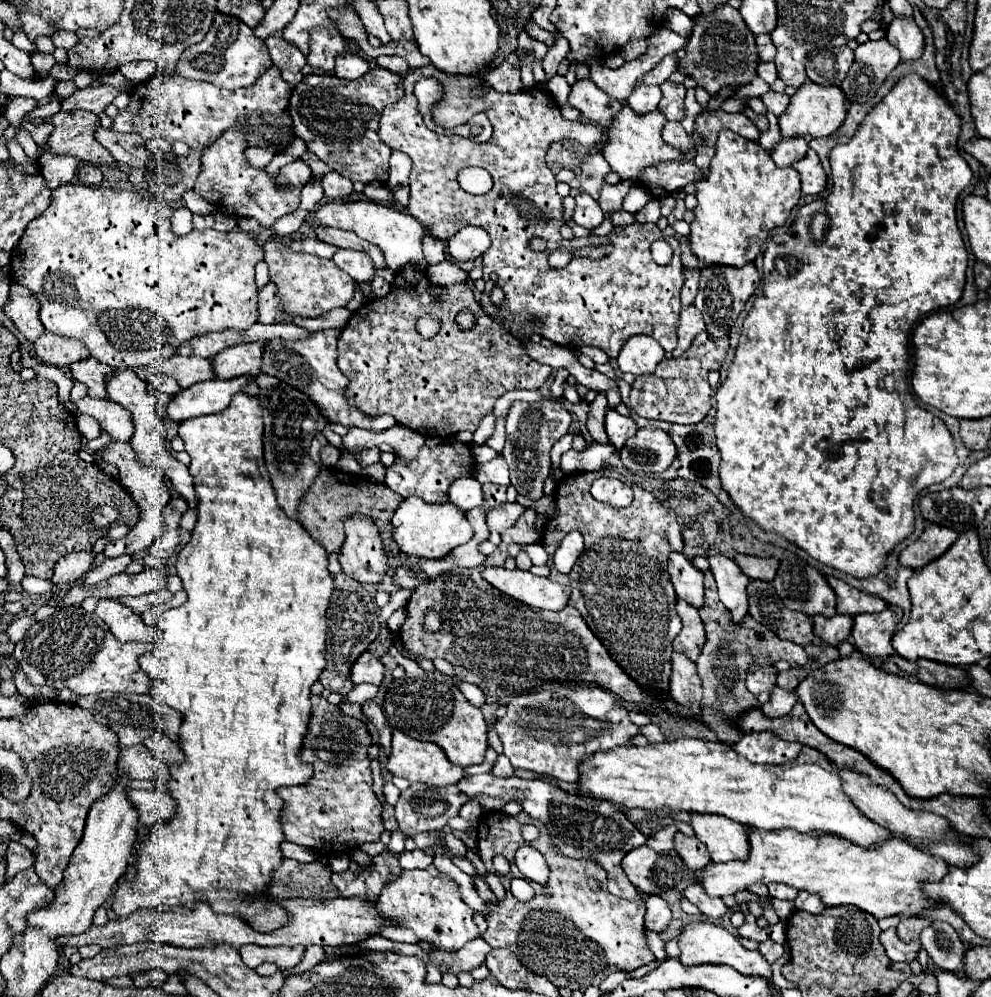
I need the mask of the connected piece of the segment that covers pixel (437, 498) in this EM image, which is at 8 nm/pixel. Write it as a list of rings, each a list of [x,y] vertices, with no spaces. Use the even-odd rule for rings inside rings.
[[[454,441],[454,443],[436,445],[436,447],[424,445],[422,451],[418,451],[414,463],[396,463],[388,467],[384,483],[402,497],[416,495],[426,503],[446,503],[450,485],[460,477],[470,477],[472,469],[474,469],[474,457],[466,443]]]

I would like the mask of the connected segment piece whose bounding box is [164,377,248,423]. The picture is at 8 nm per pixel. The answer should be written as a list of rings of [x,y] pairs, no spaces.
[[[248,377],[234,379],[212,379],[206,383],[196,383],[194,387],[182,389],[170,403],[164,405],[164,413],[168,419],[182,423],[190,417],[212,415],[226,409],[232,395],[240,393],[246,385]]]

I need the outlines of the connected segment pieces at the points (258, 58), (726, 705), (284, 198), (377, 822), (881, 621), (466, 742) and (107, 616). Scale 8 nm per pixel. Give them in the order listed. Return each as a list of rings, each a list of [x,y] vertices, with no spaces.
[[[216,13],[208,35],[200,43],[196,43],[194,47],[188,47],[182,53],[174,71],[182,77],[200,79],[216,87],[238,89],[238,87],[250,87],[260,77],[260,73],[264,73],[270,65],[272,61],[270,61],[266,43],[258,39],[246,23],[242,23],[232,15]]]
[[[710,571],[704,573],[704,589],[706,589],[706,597],[704,597],[704,607],[700,611],[700,619],[706,631],[706,645],[696,661],[698,675],[704,687],[702,719],[706,727],[716,733],[718,741],[726,745],[734,745],[744,735],[744,731],[736,727],[736,719],[744,715],[746,711],[760,705],[758,699],[754,699],[754,695],[746,689],[746,673],[750,671],[750,667],[752,665],[770,667],[780,659],[788,661],[790,667],[804,667],[808,657],[800,645],[778,639],[770,629],[766,629],[762,623],[752,619],[750,615],[744,617],[742,625],[732,625],[730,613],[718,599],[714,575]]]
[[[240,129],[226,131],[202,153],[202,171],[194,185],[194,191],[200,193],[214,209],[220,209],[234,217],[254,217],[262,227],[272,227],[280,217],[296,211],[300,203],[300,189],[306,179],[310,179],[310,167],[304,161],[288,163],[280,169],[278,177],[268,177],[262,169],[254,169],[246,163],[244,149],[246,139]]]
[[[312,695],[312,719],[308,727],[308,735],[302,747],[302,759],[314,767],[314,775],[308,785],[304,787],[282,787],[278,795],[284,799],[282,811],[282,827],[286,841],[296,845],[304,845],[308,849],[318,851],[320,855],[334,855],[340,851],[358,849],[366,841],[378,841],[380,833],[384,831],[382,825],[382,805],[372,791],[372,773],[370,773],[370,759],[368,747],[372,745],[370,733],[366,725],[354,717],[348,717],[340,711],[340,707],[330,705],[322,695]]]
[[[888,605],[882,613],[862,613],[854,617],[852,645],[868,657],[892,657],[896,655],[892,647],[892,635],[902,619],[900,607]]]
[[[392,649],[396,661],[406,669],[402,679],[394,679],[384,697],[384,713],[394,729],[404,731],[412,739],[436,743],[444,755],[460,767],[468,767],[484,761],[488,747],[486,741],[486,721],[482,711],[468,703],[468,699],[454,687],[452,679],[440,671],[424,671],[418,663],[404,659],[396,649]]]
[[[100,599],[94,613],[102,621],[106,621],[106,625],[110,627],[114,637],[118,641],[122,641],[122,643],[126,643],[126,641],[142,641],[142,639],[148,641],[148,643],[156,643],[158,641],[156,627],[144,625],[140,615],[134,613],[130,607],[122,605],[120,601]]]

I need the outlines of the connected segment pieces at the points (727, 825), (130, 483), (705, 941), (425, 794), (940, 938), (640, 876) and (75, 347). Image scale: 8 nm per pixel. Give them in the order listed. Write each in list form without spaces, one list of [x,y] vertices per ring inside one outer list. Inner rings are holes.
[[[690,815],[690,817],[692,817],[690,825],[696,837],[702,843],[706,843],[714,863],[748,859],[750,845],[746,827],[726,817],[706,817],[706,815]]]
[[[110,441],[108,447],[102,451],[102,455],[104,455],[104,461],[114,463],[120,469],[120,483],[122,483],[122,487],[136,499],[136,503],[140,507],[136,529],[132,527],[126,537],[122,537],[118,541],[110,541],[106,545],[106,549],[104,549],[104,555],[106,557],[134,555],[138,551],[148,549],[152,545],[152,541],[156,541],[162,535],[162,507],[168,505],[168,501],[170,501],[170,489],[166,487],[164,477],[158,471],[146,469],[146,467],[142,467],[138,463],[138,457],[136,457],[136,453],[134,453],[130,443],[114,443],[114,441]]]
[[[692,923],[680,933],[680,961],[684,965],[702,965],[702,963],[714,963],[714,965],[730,965],[742,975],[754,975],[754,977],[766,977],[770,979],[770,963],[760,955],[760,951],[748,951],[740,945],[740,941],[730,935],[724,927],[712,925],[712,923]]]
[[[414,783],[406,791],[402,791],[398,803],[396,803],[396,821],[404,833],[410,837],[422,833],[422,831],[432,831],[432,829],[442,829],[450,817],[456,817],[460,807],[466,803],[466,795],[456,787],[456,785],[446,785],[446,787],[432,787],[424,783]]]
[[[932,921],[922,935],[922,947],[928,951],[930,959],[946,969],[946,971],[962,971],[964,969],[964,945],[958,933],[942,921]]]
[[[646,845],[636,847],[630,855],[625,855],[622,869],[636,889],[652,895],[676,889],[686,877],[684,863],[676,851],[656,853]]]
[[[44,331],[40,335],[40,339],[34,343],[34,349],[38,359],[54,367],[66,367],[70,363],[90,357],[90,351],[86,349],[84,343],[68,339],[68,337],[52,335],[50,331]]]

